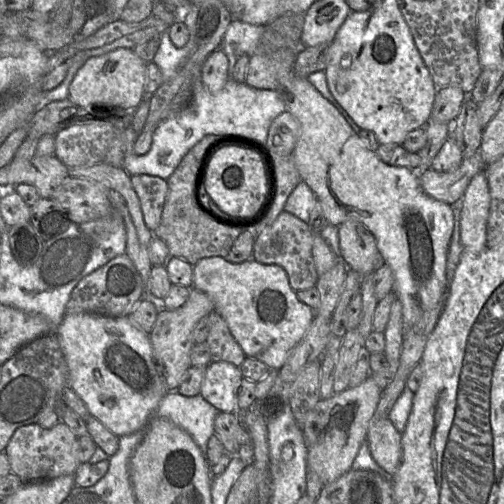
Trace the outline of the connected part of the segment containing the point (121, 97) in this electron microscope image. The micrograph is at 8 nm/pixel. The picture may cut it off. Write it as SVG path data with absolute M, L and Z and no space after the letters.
M118 48L106 54L91 57L75 75L68 98L96 117L105 116L105 114L110 114L108 116L112 117L123 112L132 114L147 95L145 93L146 65L147 63L135 54L134 49L129 48Z

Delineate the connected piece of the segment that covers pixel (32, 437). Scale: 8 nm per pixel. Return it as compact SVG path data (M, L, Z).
M57 422L51 428L43 428L38 423L28 424L18 428L8 442L5 453L10 462L11 473L22 481L37 481L52 479L63 475L74 475L81 465L78 459L78 436L63 422Z

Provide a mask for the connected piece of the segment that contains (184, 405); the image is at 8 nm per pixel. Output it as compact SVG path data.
M168 392L161 400L154 417L168 419L186 431L206 456L208 441L215 434L214 421L219 411L202 396L183 396Z

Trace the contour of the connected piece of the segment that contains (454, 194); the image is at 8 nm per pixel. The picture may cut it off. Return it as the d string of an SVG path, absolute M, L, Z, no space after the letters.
M478 151L472 156L465 158L461 165L456 170L451 172L437 172L431 168L418 170L419 183L423 191L431 198L447 204L454 204L458 200L463 199L465 191L472 178L485 168L486 164Z

